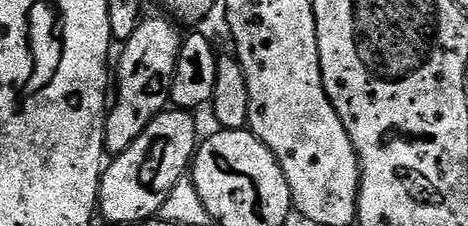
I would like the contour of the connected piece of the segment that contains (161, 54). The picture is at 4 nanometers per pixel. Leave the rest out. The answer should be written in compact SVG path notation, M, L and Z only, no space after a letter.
M143 17L136 32L132 32L130 39L121 47L122 59L116 62L118 95L115 98L113 95L106 115L107 155L117 156L125 152L136 136L140 136L140 132L152 124L155 116L171 105L172 80L176 76L184 34L173 26L175 23L169 17L166 18Z

